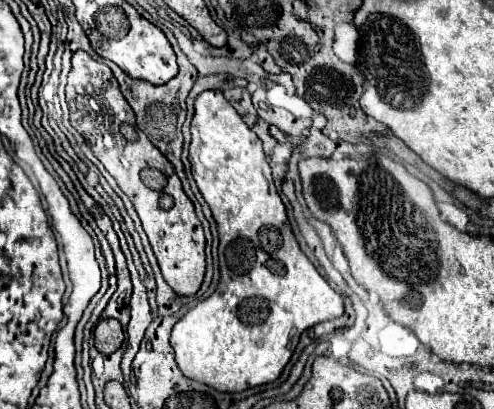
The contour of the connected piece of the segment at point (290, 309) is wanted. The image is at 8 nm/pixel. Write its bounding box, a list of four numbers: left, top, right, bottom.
[170,90,344,392]

